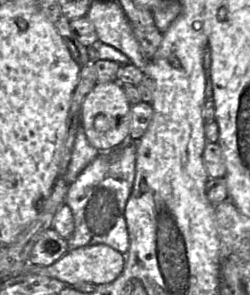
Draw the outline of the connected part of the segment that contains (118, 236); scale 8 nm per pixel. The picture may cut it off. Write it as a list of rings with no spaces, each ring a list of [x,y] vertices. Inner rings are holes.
[[[127,141],[118,149],[100,152],[78,175],[76,180],[69,184],[65,203],[70,207],[74,216],[75,228],[73,235],[67,240],[69,250],[96,244],[106,244],[126,255],[129,246],[129,234],[125,219],[125,208],[132,192],[136,173],[137,141]]]

